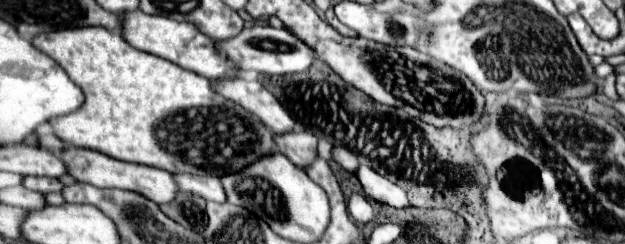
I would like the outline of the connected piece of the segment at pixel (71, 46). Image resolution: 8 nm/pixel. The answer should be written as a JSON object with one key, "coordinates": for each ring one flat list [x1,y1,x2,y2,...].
{"coordinates":[[72,28,40,34,32,42,38,50,54,58,86,94,86,102,78,112,50,122,56,136,72,146,96,150,124,162,198,176,236,174,260,158,274,154,276,142,272,130,252,118,240,104,232,104,232,100,212,92,212,82,208,78,184,70,160,56,132,48,118,32,108,32,108,28]]}

